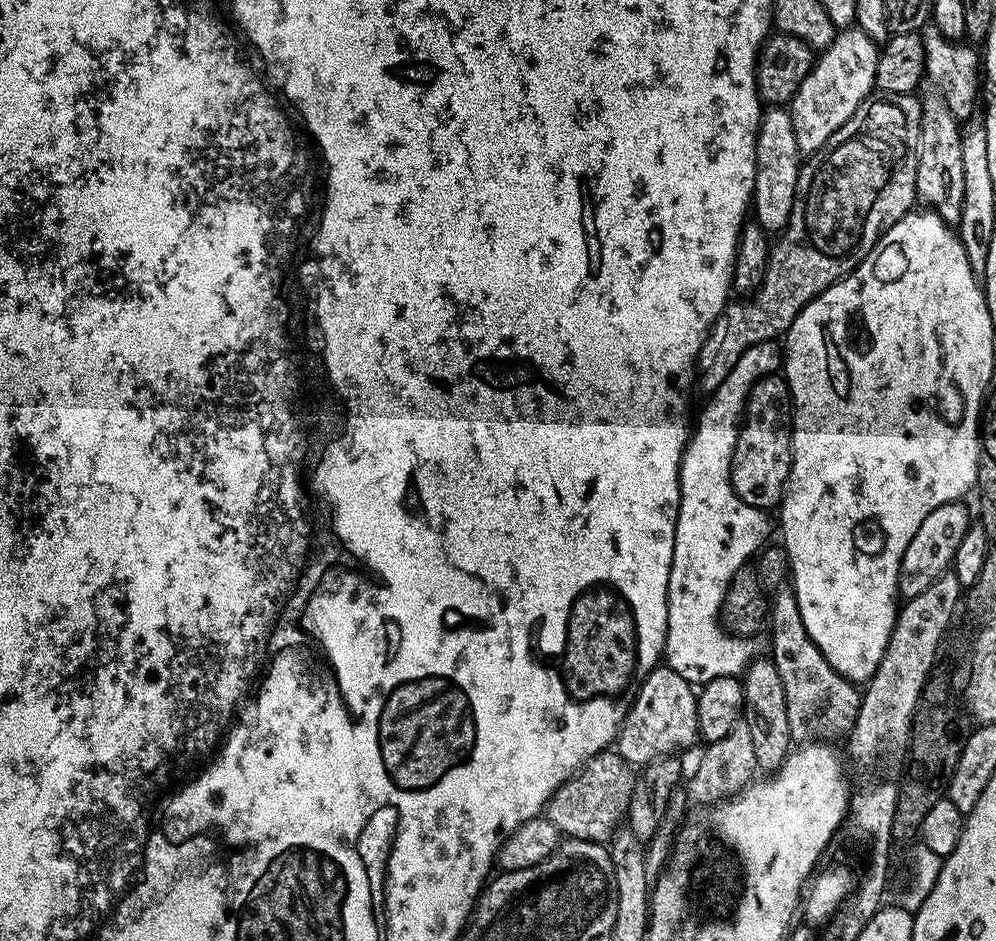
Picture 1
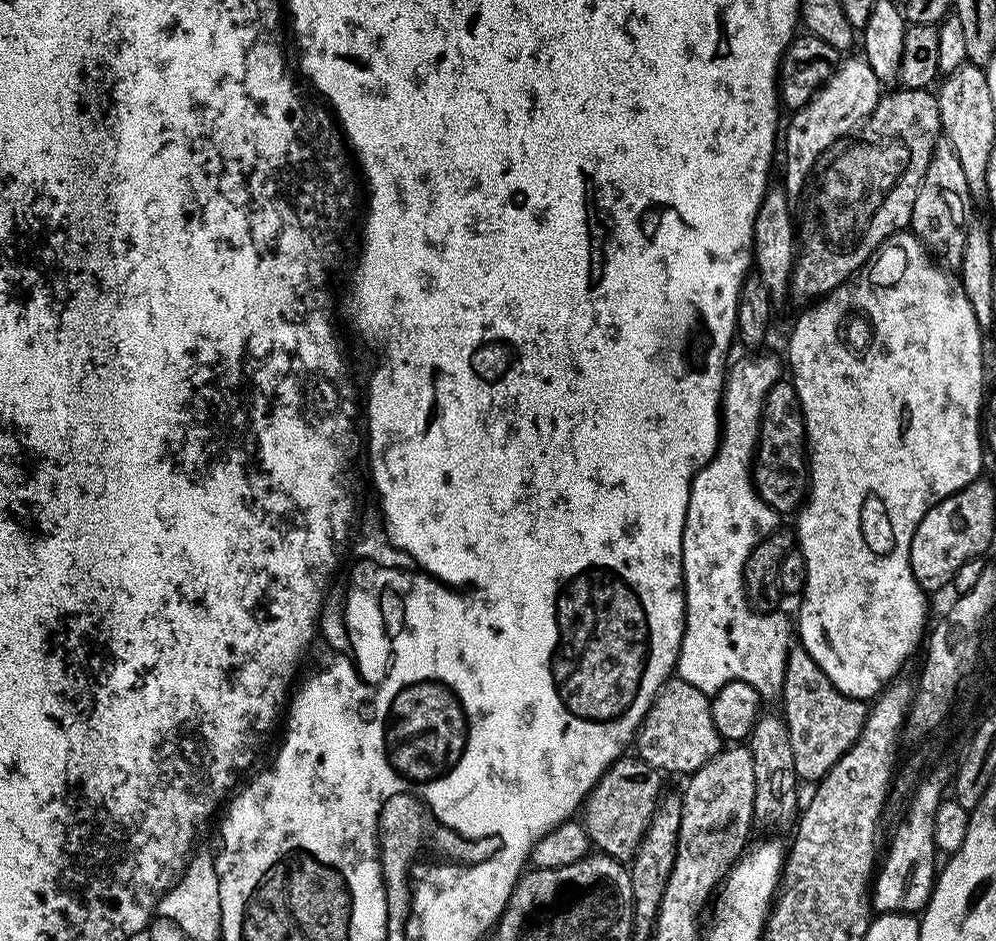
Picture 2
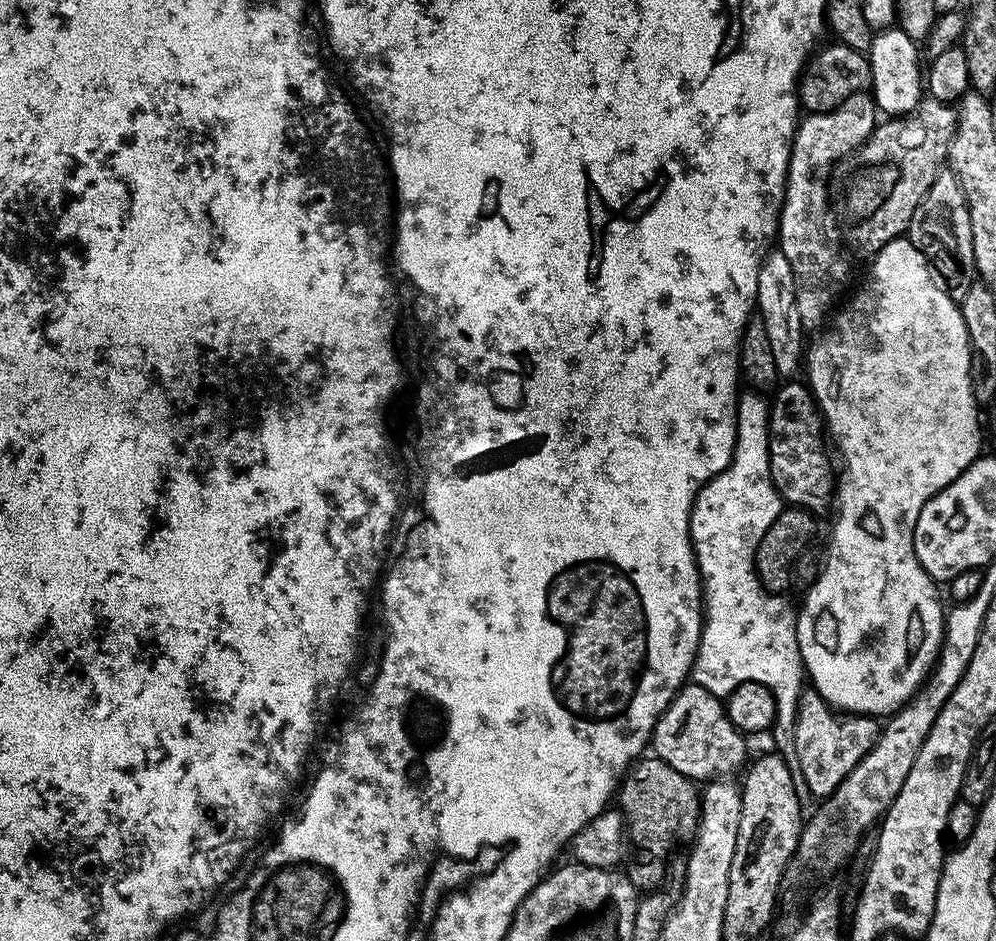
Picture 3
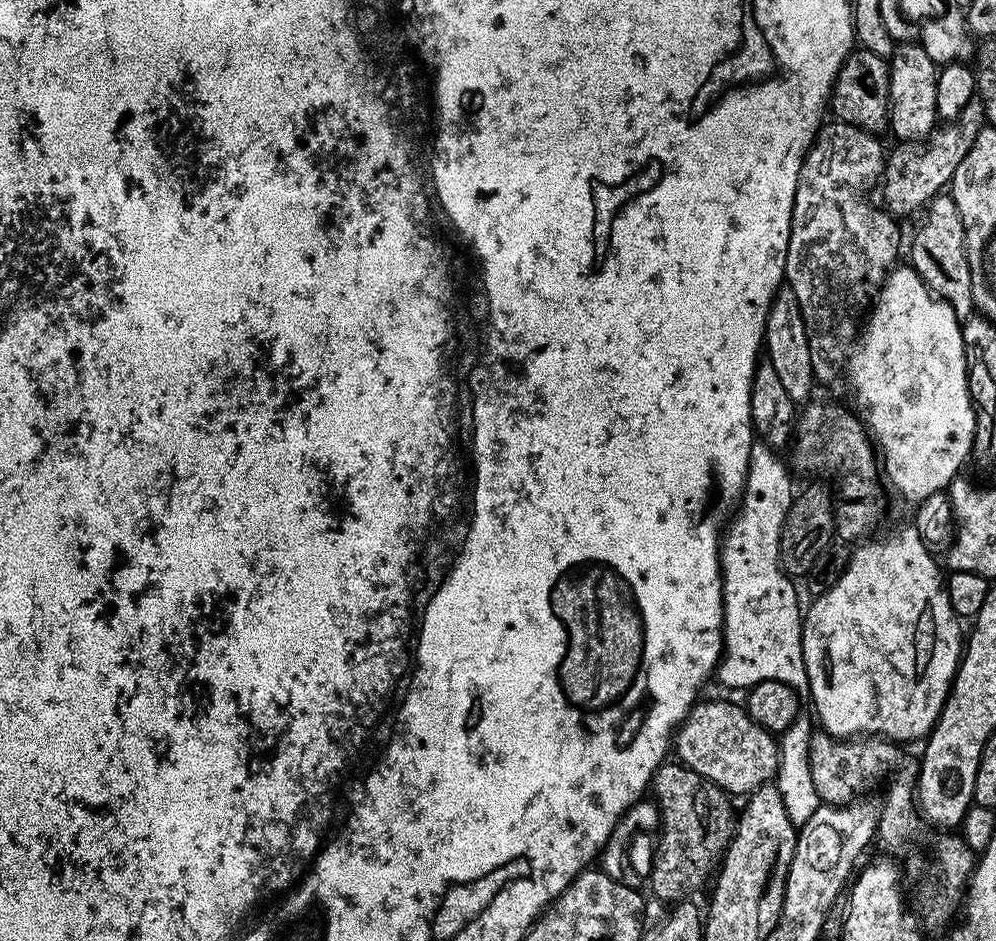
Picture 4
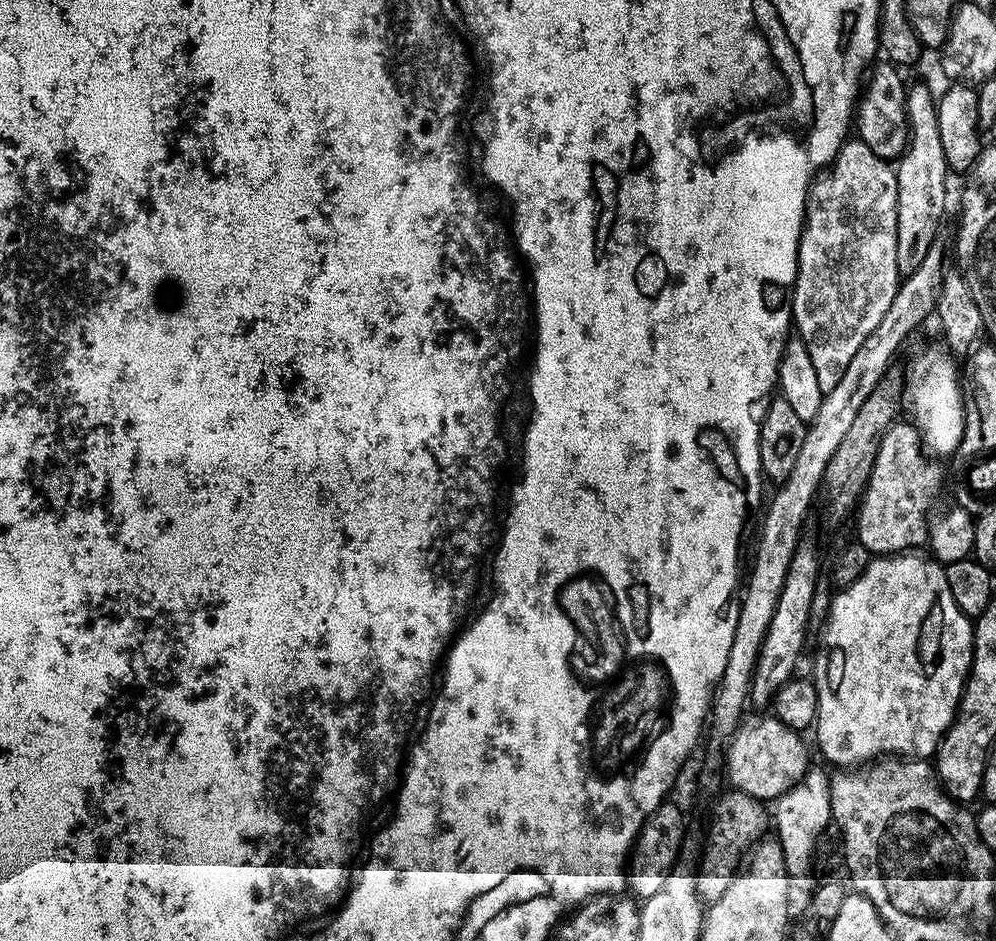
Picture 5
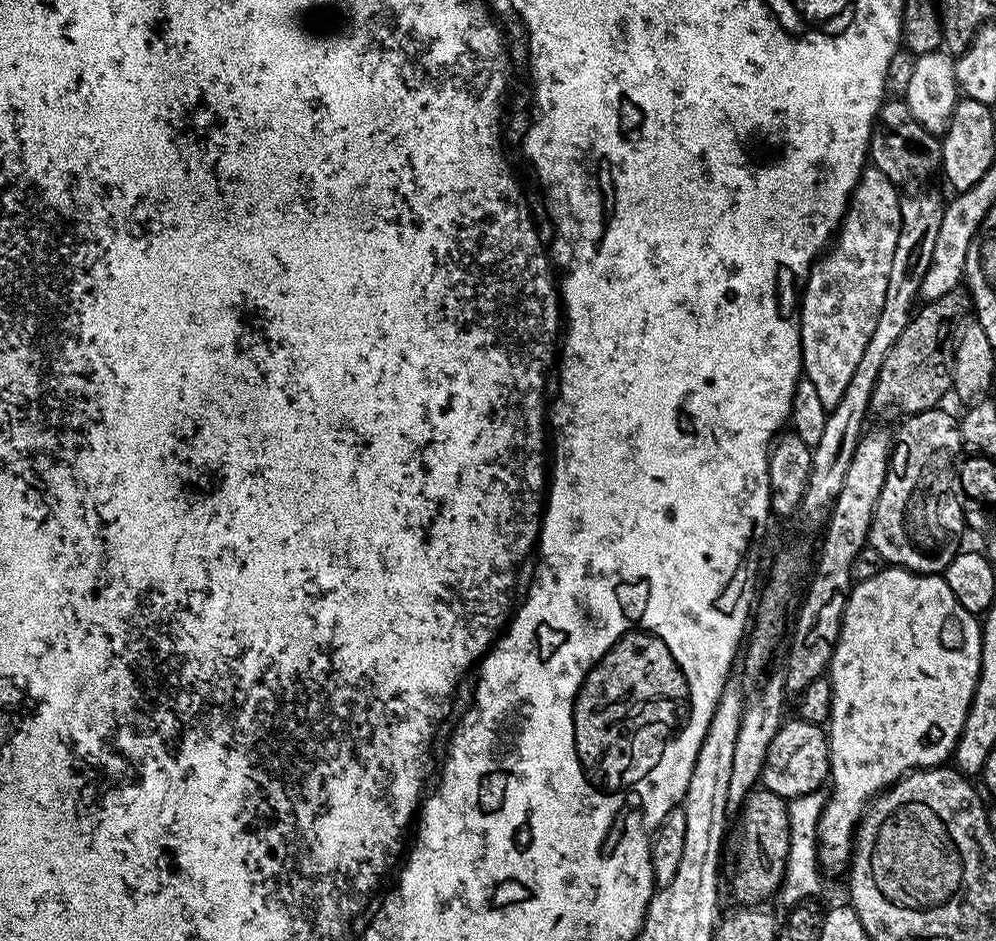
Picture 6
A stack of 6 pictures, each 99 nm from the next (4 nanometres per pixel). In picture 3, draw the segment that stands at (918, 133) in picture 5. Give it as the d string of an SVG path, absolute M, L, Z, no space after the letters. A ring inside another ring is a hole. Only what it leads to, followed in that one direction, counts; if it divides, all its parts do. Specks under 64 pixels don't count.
M893 26L890 28L885 28L883 30L877 31L875 35L873 35L872 38L872 49L867 52L867 58L870 62L870 66L872 67L872 83L870 85L870 94L872 98L876 101L877 109L885 117L891 118L893 116L905 116L906 113L914 111L915 108L917 108L920 105L921 100L925 99L926 96L926 76L925 73L922 71L922 64L920 68L920 52L918 49L917 41L912 40L910 38L910 34L904 32L904 29L899 26Z

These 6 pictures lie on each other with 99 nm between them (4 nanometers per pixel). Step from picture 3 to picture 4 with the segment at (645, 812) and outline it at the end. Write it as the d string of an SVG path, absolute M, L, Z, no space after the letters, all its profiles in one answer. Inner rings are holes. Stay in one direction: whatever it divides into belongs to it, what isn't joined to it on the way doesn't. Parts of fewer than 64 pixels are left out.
M679 762L661 764L652 778L650 792L655 799L656 807L660 810L660 841L656 844L656 857L652 860L652 892L658 899L672 902L681 895L680 891L692 894L688 892L698 891L708 879L713 879L724 853L728 850L728 843L732 841L732 836L736 832L738 812L737 809L732 809L733 801L729 793L723 792L717 784L702 778L702 774Z

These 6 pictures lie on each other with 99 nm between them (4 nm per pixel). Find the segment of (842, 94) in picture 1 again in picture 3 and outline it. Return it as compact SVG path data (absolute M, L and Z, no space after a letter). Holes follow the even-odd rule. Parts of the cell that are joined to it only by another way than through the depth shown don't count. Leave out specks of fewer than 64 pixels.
M857 94L837 104L833 112L805 115L796 125L788 163L788 185L784 188L784 204L780 208L778 250L786 254L786 262L794 269L798 314L802 314L805 333L812 334L825 327L830 313L837 307L836 299L848 284L848 260L840 245L838 217L830 203L828 160L839 162L851 156L871 138L877 123L876 101L871 95Z

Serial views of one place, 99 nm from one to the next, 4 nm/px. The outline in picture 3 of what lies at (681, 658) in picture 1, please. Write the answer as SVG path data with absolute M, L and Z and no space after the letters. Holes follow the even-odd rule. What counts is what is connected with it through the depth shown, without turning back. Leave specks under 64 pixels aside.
M747 390L739 395L737 399L736 410L736 442L735 450L732 454L732 461L728 468L712 480L709 480L707 484L703 484L700 487L700 491L696 494L696 499L693 500L692 514L691 514L691 530L693 548L696 551L696 560L700 568L700 574L702 577L702 611L704 617L704 628L700 633L699 649L696 652L696 658L692 664L692 670L690 673L691 679L702 685L706 690L710 690L710 694L724 698L727 697L729 691L733 688L737 688L742 682L762 682L762 686L766 686L770 690L770 694L774 694L774 702L776 703L776 722L770 729L770 737L776 745L774 745L775 751L779 755L783 756L785 760L792 762L796 759L796 751L794 750L794 730L796 729L796 715L798 714L798 702L800 701L800 693L804 691L806 687L806 673L804 671L804 660L801 658L801 648L798 646L797 636L797 618L799 613L793 606L786 600L787 597L783 595L768 592L764 588L764 584L760 580L759 572L756 571L756 552L758 546L762 542L762 538L766 536L770 526L778 518L778 514L783 512L784 499L780 492L777 490L773 482L773 476L770 474L770 458L769 458L769 414L771 407L767 397L754 390Z

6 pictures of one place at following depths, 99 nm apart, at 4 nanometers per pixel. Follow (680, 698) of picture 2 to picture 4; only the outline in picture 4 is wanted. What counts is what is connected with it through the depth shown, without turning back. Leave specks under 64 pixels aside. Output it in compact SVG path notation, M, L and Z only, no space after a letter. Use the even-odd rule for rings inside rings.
M703 700L693 704L688 717L674 733L675 759L717 784L723 792L747 797L775 777L780 761L777 737L754 722L747 707L739 708L728 700Z

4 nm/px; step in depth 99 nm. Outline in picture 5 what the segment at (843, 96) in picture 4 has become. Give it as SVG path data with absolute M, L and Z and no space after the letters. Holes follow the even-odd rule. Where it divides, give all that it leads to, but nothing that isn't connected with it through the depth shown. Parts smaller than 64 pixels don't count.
M876 62L871 65L862 84L854 109L854 132L878 158L892 162L903 156L908 147L908 117L904 102L908 99L908 88L900 77L901 69L895 64Z

